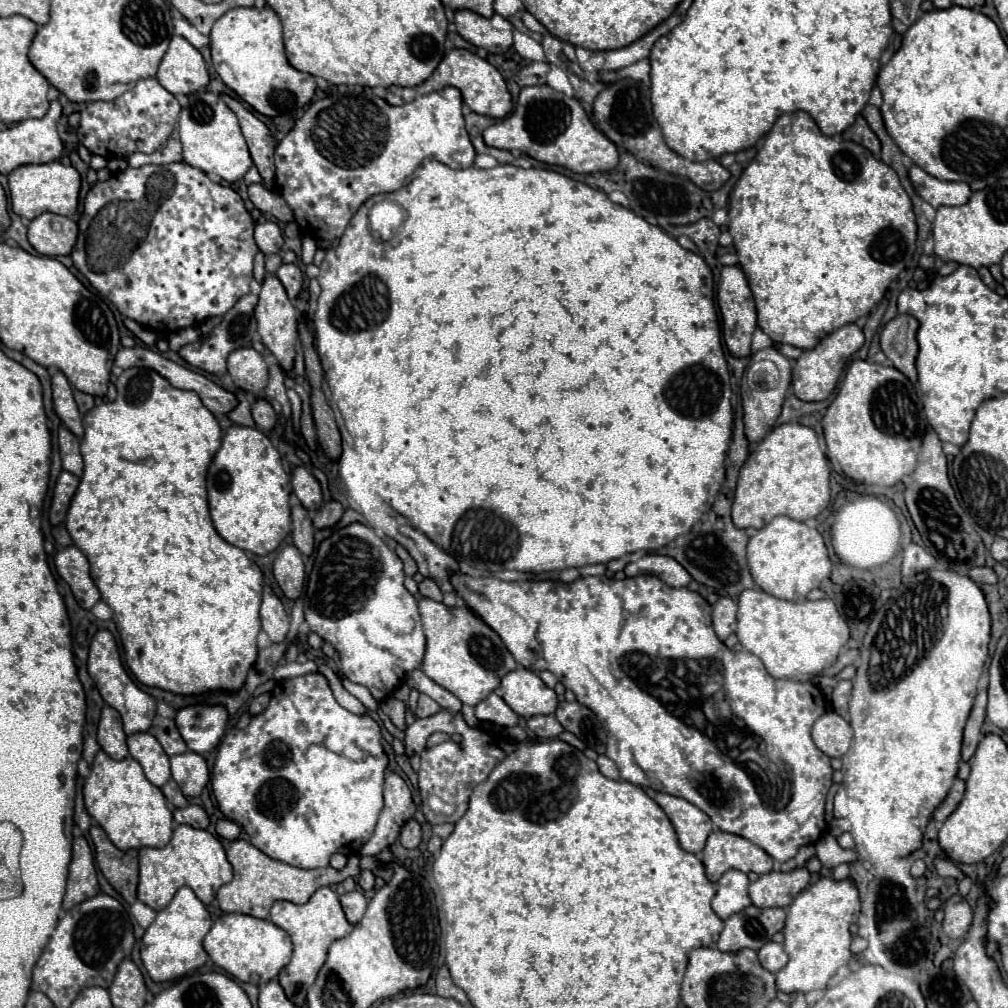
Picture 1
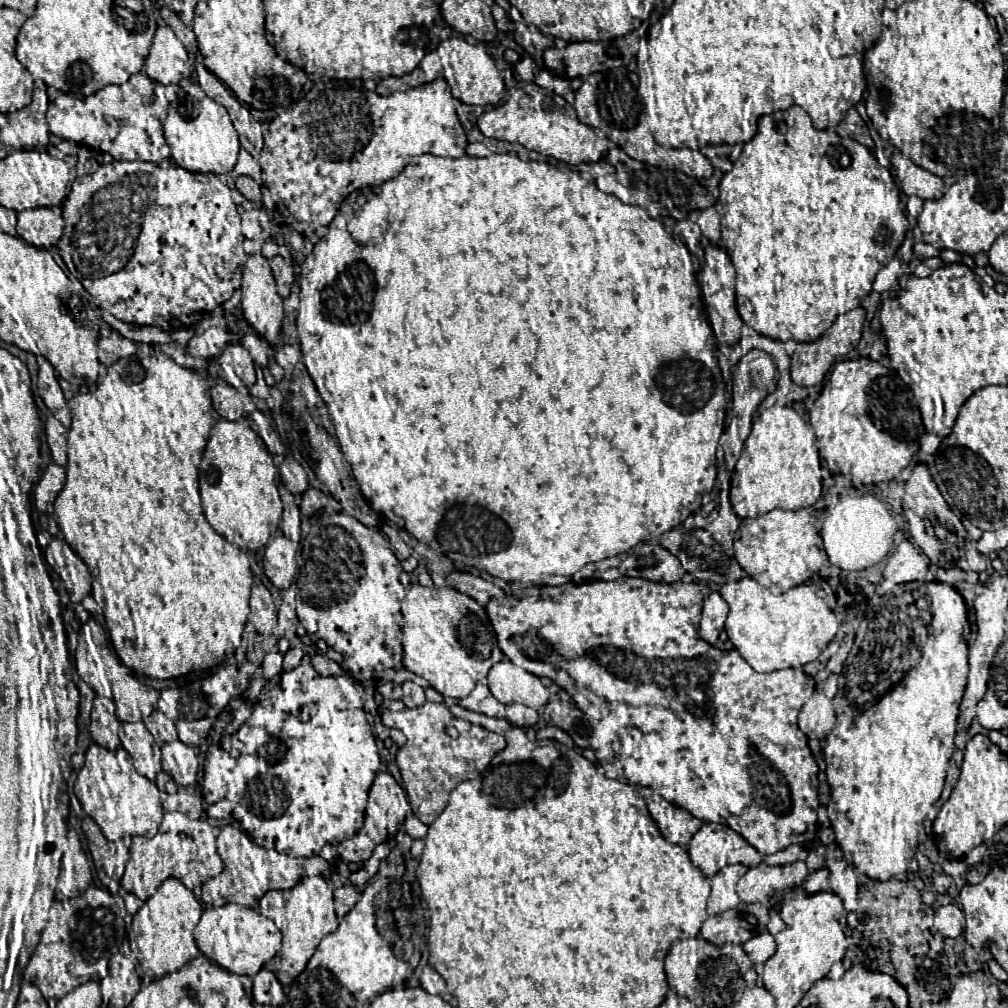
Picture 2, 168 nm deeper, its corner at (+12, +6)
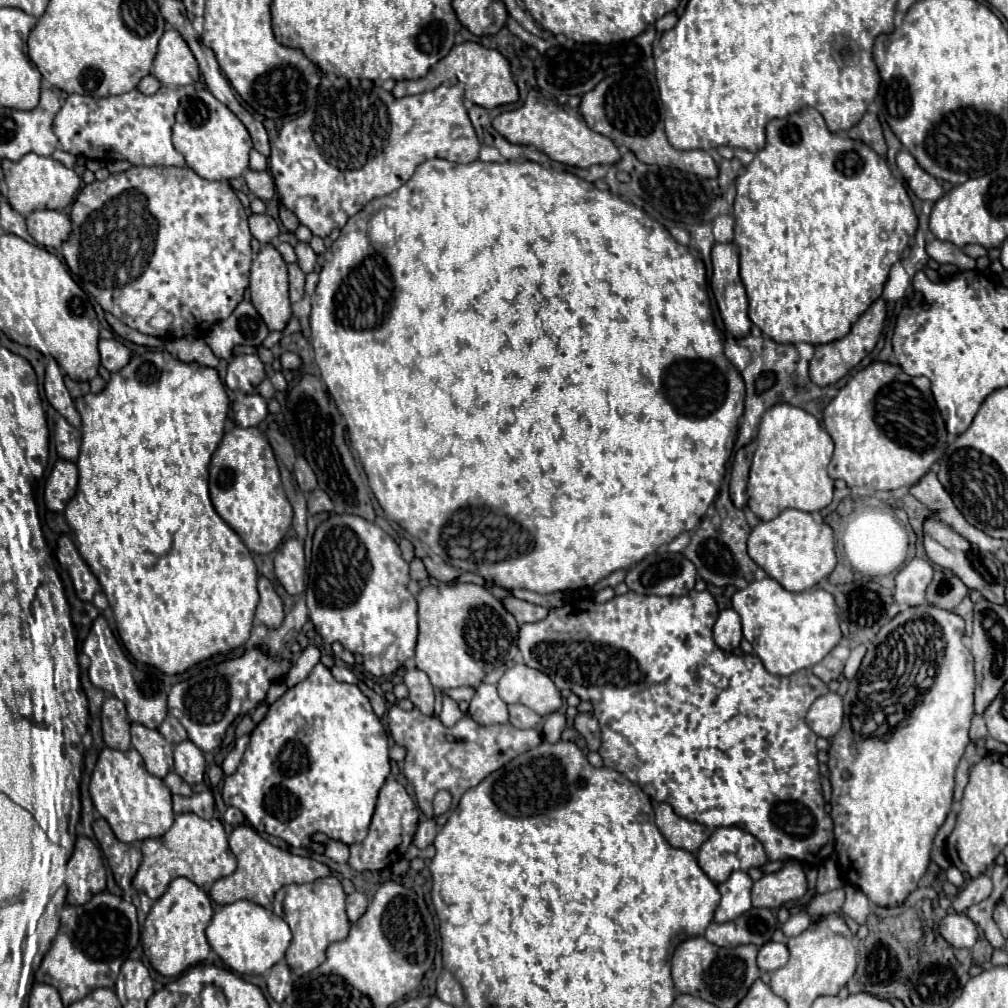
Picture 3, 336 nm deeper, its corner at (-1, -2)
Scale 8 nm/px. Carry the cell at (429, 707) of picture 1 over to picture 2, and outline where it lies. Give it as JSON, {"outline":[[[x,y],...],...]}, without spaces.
{"outline":[[[403,681],[401,683],[401,701],[407,705],[407,707],[419,707],[425,703],[425,695],[423,695],[423,687],[417,685],[415,681]]]}

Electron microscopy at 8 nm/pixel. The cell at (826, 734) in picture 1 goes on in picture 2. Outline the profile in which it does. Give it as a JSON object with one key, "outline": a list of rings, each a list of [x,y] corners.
{"outline":[[[813,693],[799,711],[799,729],[811,739],[825,739],[835,725],[835,711],[823,693]]]}

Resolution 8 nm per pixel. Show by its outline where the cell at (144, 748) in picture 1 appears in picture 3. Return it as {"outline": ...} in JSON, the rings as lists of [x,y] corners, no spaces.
{"outline":[[[132,723],[132,747],[142,755],[150,775],[164,779],[172,771],[172,745],[156,731]]]}

